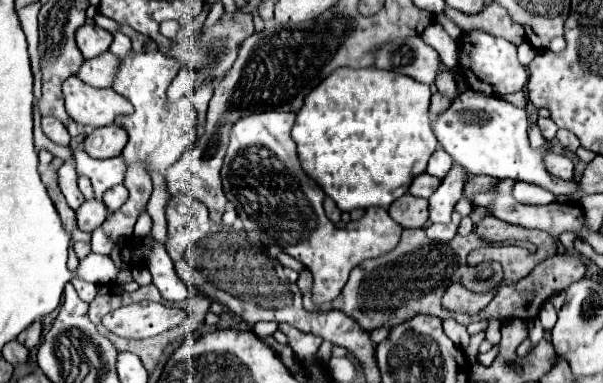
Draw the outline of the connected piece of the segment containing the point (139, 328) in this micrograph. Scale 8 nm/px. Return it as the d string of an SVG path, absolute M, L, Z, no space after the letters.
M141 301L107 313L103 325L125 339L149 339L181 325L185 319L187 311L181 307L163 307L161 303Z

